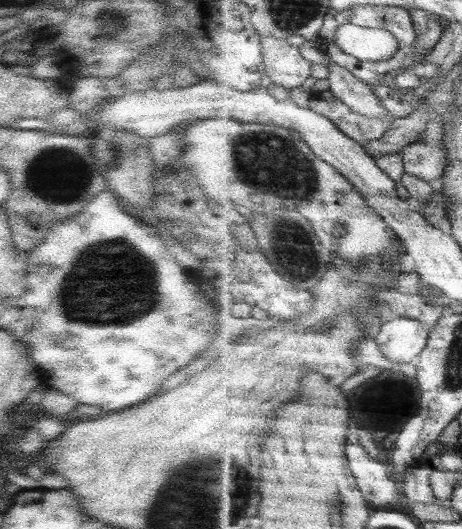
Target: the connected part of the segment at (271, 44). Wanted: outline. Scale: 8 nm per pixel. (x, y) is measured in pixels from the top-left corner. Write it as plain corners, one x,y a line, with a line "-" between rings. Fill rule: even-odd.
261,37
261,42
267,83
296,89
312,75
311,62
302,57
298,46
276,37

